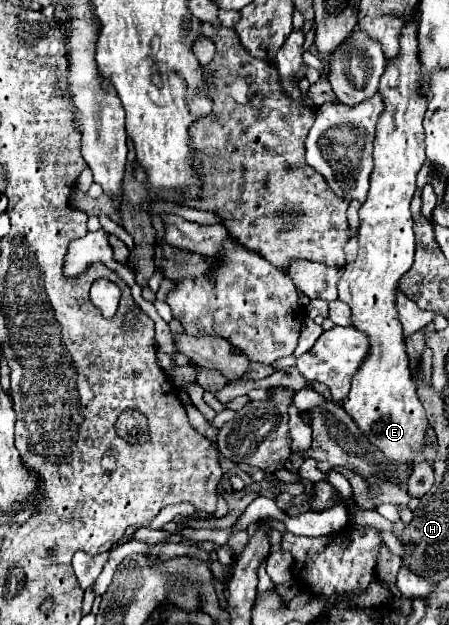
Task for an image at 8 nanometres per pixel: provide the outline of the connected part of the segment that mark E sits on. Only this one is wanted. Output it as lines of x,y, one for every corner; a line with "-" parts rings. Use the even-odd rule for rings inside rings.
408,20
400,32
400,50
394,60
386,60
386,72
380,78
378,92
384,100
384,112
376,124
374,170
370,176
368,200
360,208
358,258
344,266
338,282
338,298
352,310
352,326
368,334
370,352
352,380
352,388
344,400
344,410
356,420
360,430
368,432
368,440
376,444
388,460
410,462
422,452
428,420
410,376
410,362
402,324
396,310
396,292
400,278
414,262
414,220
410,200
416,192
416,174
426,162
424,154
424,112
428,108
426,94
420,92
420,60
418,60
418,24

